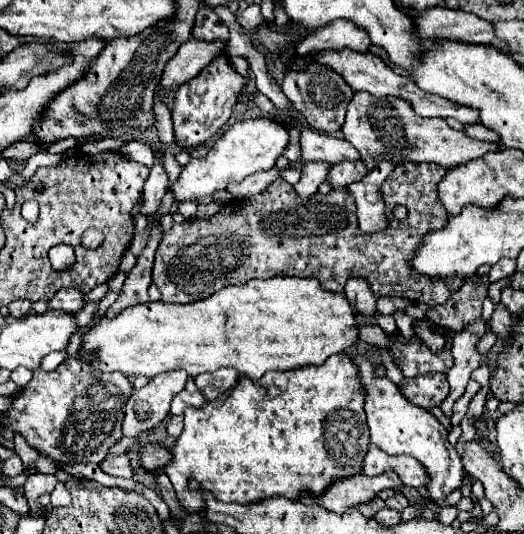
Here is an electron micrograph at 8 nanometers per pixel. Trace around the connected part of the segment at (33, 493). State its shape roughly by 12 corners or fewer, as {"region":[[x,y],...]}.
{"region":[[26,475],[24,493],[32,517],[41,517],[39,497],[52,493],[54,475]]}

